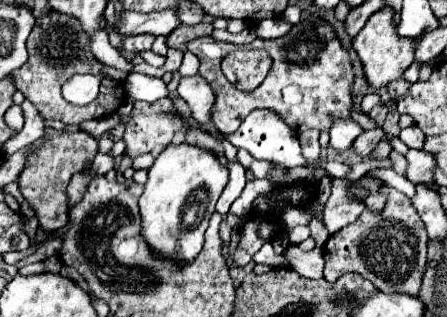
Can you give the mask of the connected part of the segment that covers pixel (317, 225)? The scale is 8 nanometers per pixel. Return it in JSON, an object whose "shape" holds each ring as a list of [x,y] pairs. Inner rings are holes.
{"shape":[[[313,217],[313,221],[311,221],[309,229],[311,229],[311,237],[315,239],[317,247],[323,247],[323,245],[325,245],[325,241],[329,239],[329,231],[325,229],[325,225]]]}

